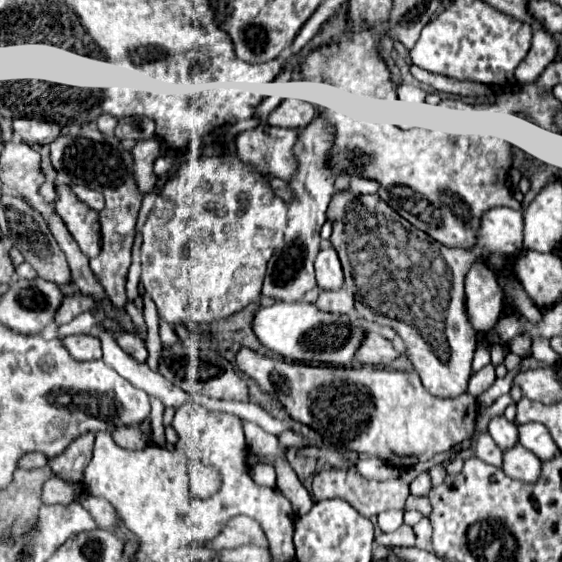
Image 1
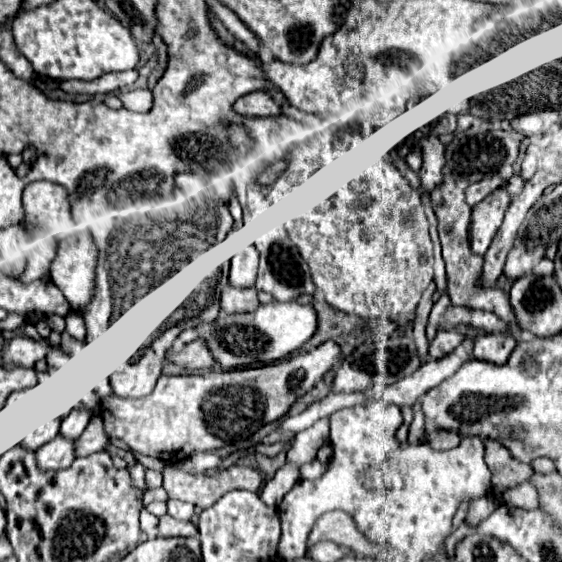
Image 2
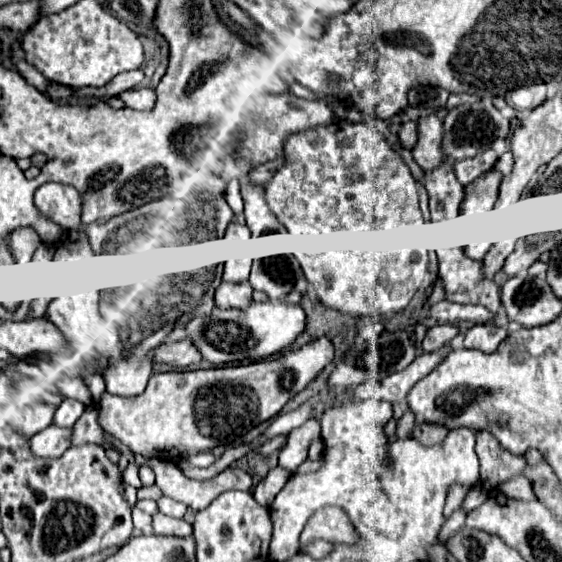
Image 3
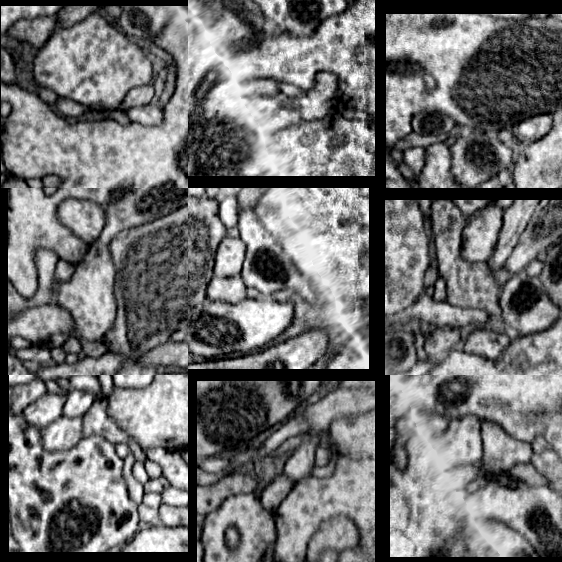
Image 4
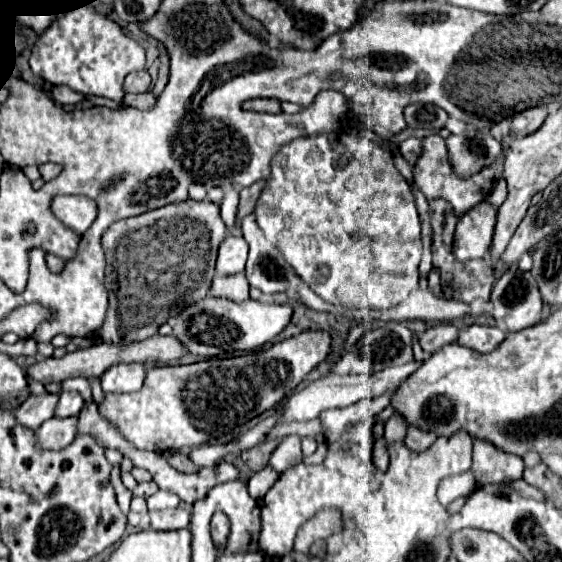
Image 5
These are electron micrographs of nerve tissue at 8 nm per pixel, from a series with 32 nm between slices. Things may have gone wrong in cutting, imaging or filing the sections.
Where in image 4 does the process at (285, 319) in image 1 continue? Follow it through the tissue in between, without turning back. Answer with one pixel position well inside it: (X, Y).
(216, 330)

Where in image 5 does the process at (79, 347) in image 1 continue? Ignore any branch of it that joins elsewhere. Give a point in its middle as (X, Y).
(484, 340)

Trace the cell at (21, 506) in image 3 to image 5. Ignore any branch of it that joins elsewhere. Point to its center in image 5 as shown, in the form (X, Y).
(55, 509)

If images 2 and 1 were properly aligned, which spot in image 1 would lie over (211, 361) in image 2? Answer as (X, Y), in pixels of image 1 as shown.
(364, 356)

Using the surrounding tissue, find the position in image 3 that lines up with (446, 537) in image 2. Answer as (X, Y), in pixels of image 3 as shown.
(435, 529)

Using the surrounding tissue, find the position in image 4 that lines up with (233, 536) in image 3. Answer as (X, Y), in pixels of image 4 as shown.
(239, 539)

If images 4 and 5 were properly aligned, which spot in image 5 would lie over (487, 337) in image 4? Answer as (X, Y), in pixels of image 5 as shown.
(480, 331)

